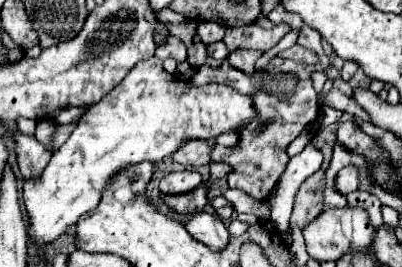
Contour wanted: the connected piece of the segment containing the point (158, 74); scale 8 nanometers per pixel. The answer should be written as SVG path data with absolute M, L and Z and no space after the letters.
M151 57L137 63L133 71L129 71L129 75L113 91L109 91L105 99L101 99L101 103L91 105L83 113L77 129L71 133L65 145L51 155L51 161L47 163L43 173L39 177L23 181L23 203L29 217L27 235L33 239L37 249L45 249L47 245L51 245L59 235L67 233L81 215L95 209L99 205L101 191L109 185L111 177L119 169L141 161L163 161L181 147L183 139L211 141L225 131L237 131L245 127L247 121L255 117L251 99L247 95L239 95L227 85L209 83L193 89L185 89L183 85L183 81L163 69L161 59Z

